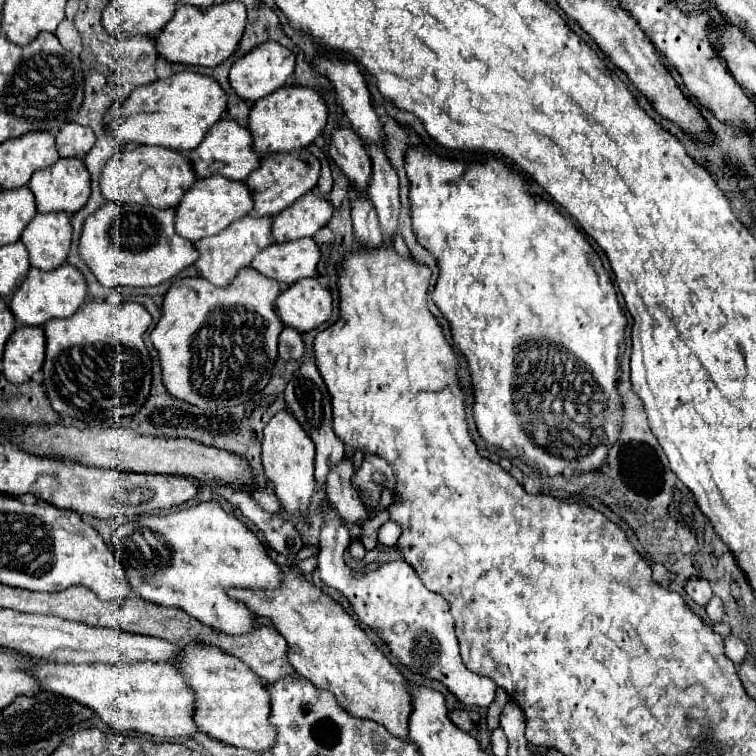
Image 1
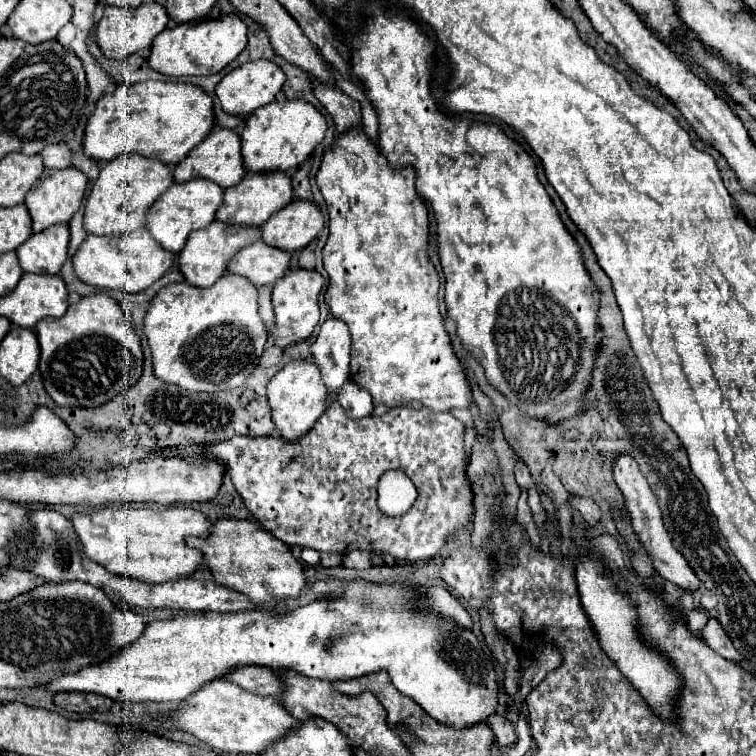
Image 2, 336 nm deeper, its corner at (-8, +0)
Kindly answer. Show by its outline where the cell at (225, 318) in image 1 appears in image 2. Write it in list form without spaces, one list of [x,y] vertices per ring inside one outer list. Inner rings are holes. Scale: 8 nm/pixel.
[[[224,274],[210,288],[196,288],[186,282],[164,286],[150,302],[144,334],[152,350],[156,378],[190,392],[226,392],[242,386],[256,370],[268,340],[268,332],[258,316],[258,288],[238,274]]]

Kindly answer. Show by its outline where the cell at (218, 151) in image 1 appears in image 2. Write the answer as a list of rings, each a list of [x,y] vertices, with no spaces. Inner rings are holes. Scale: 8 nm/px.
[[[218,128],[212,130],[202,144],[198,144],[194,150],[190,150],[188,158],[182,160],[174,170],[176,182],[188,182],[190,178],[210,178],[212,182],[218,182],[222,188],[230,188],[238,184],[246,174],[244,160],[240,154],[240,136],[230,128]]]

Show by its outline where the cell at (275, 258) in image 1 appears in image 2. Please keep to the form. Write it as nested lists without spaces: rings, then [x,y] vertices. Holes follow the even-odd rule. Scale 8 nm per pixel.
[[[256,240],[242,248],[228,262],[228,272],[244,276],[256,286],[274,286],[274,282],[290,270],[290,260],[290,252],[272,248],[266,242]]]

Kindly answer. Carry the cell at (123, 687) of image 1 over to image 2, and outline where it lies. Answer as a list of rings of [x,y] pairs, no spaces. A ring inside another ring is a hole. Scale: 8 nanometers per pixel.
[[[226,680],[208,682],[206,686],[202,686],[202,690],[196,690],[196,694],[186,698],[184,702],[188,706],[174,710],[168,720],[178,730],[188,732],[200,742],[208,744],[212,750],[258,754],[288,730],[298,726],[298,720],[294,720],[286,712],[276,696],[256,696]]]

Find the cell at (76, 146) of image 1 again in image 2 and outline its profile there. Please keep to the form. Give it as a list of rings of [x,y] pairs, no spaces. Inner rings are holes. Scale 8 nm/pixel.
[[[66,142],[46,146],[46,150],[42,150],[40,156],[46,168],[68,168],[70,166],[70,146],[66,146]]]

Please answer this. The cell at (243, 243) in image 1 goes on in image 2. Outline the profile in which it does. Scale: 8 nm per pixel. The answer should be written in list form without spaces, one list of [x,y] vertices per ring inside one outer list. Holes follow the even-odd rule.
[[[214,220],[212,226],[206,230],[198,230],[190,234],[186,246],[178,254],[178,268],[184,274],[188,284],[206,288],[212,286],[222,274],[226,274],[226,262],[236,254],[236,250],[242,250],[242,246],[248,246],[250,242],[256,242],[262,238],[262,230],[254,226],[240,226],[240,224],[224,224],[220,220]]]

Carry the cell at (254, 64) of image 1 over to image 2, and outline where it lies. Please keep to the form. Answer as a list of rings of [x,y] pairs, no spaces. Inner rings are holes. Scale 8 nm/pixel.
[[[254,60],[254,62],[246,62],[238,68],[234,68],[232,72],[228,72],[222,82],[216,86],[216,96],[224,108],[224,112],[228,114],[242,114],[248,116],[252,114],[256,108],[270,104],[276,94],[282,90],[286,76],[284,72],[270,60]]]

